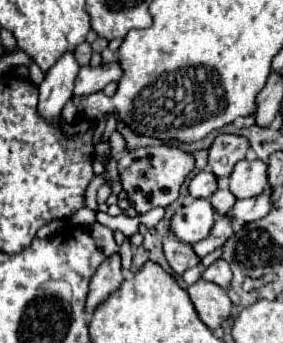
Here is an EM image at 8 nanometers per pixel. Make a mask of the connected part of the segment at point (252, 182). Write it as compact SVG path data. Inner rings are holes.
M239 161L229 177L229 191L237 199L257 197L267 189L267 163L255 161Z

